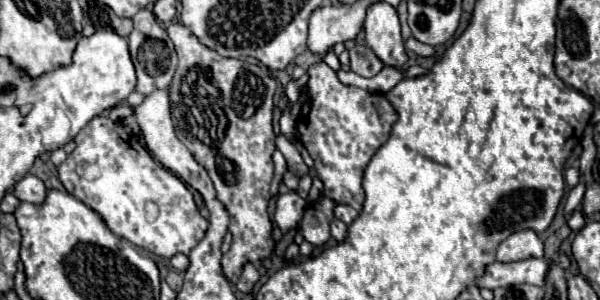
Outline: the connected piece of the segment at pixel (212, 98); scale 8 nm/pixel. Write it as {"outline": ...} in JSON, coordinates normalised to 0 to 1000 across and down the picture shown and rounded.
{"outline":[[[287,77],[280,83],[277,103],[297,183],[293,250],[280,290],[287,397],[297,430],[297,463],[317,497],[323,530],[347,570],[367,670],[377,683],[383,710],[387,737],[380,763],[390,803],[383,837],[370,857],[370,903],[383,943],[393,943],[407,877],[420,870],[423,883],[433,883],[437,863],[447,863],[450,843],[457,837],[453,737],[447,723],[447,663],[450,663],[450,610],[457,590],[453,510],[460,497],[457,430],[453,430],[453,383],[457,383],[453,323],[460,303],[460,270],[450,257],[450,237],[437,217],[423,217],[403,197],[370,190],[357,163],[347,163],[303,77]]]}

